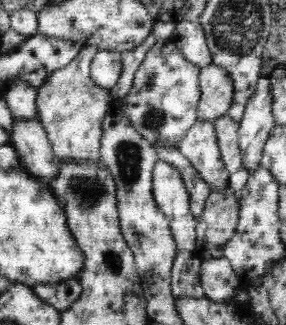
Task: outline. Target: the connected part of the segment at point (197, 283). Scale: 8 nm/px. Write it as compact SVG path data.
M177 251L171 266L171 289L175 296L202 298L201 266L204 260L193 251Z

